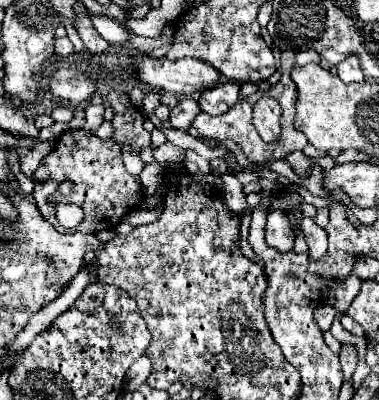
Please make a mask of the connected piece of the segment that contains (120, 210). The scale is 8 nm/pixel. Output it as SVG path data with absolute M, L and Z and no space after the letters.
M68 129L64 131L58 139L54 149L50 151L50 155L46 155L40 163L40 167L34 171L32 179L36 181L32 197L38 205L38 211L42 213L42 217L46 221L50 221L60 233L68 233L68 229L62 229L54 217L52 207L46 203L48 197L48 183L42 183L40 179L50 177L48 183L62 183L66 179L70 179L72 183L72 191L68 195L62 195L58 189L54 191L56 201L58 203L74 203L80 205L84 209L84 221L74 229L80 233L100 233L104 229L116 229L118 223L122 221L124 215L128 215L130 211L134 211L142 199L144 199L144 191L142 185L136 177L132 177L124 163L122 163L122 153L120 147L116 147L116 143L112 143L112 139L100 139L94 133L86 131L86 129Z

